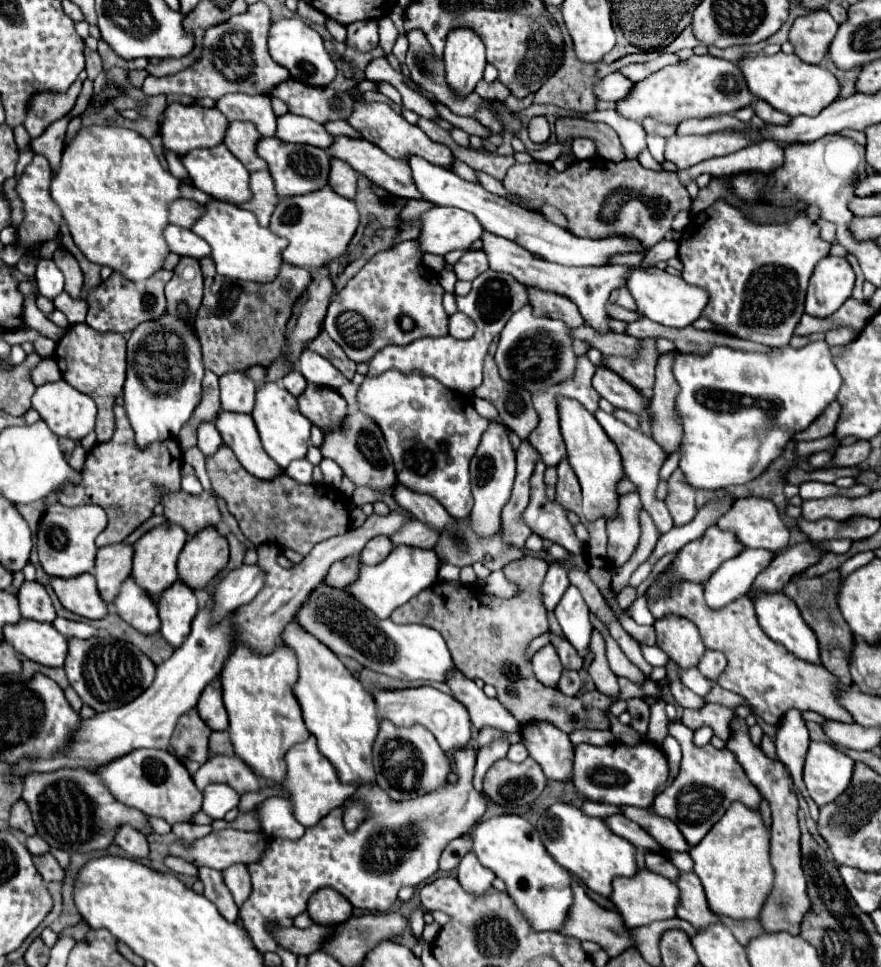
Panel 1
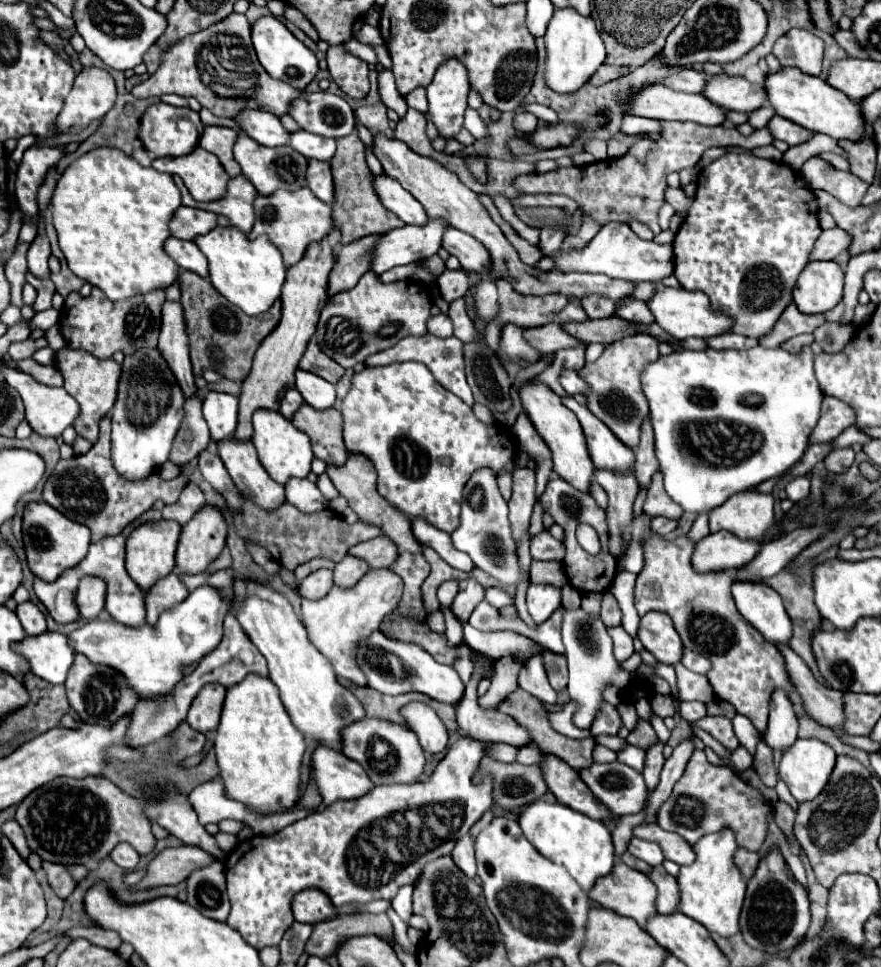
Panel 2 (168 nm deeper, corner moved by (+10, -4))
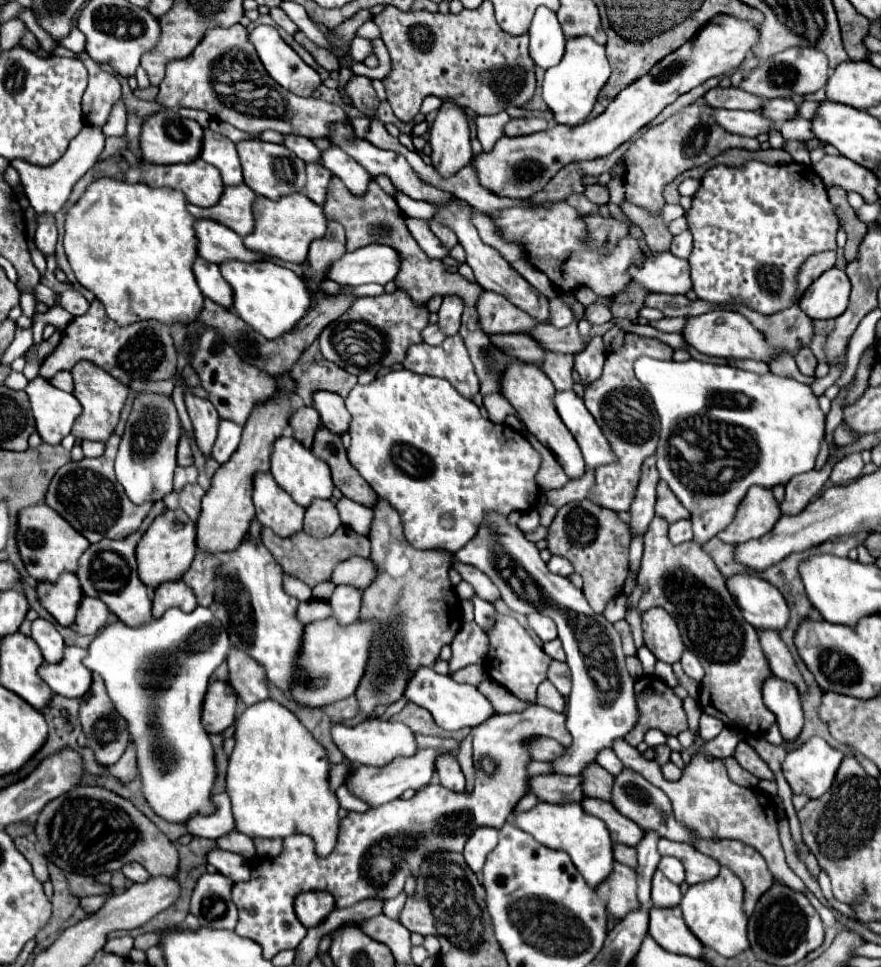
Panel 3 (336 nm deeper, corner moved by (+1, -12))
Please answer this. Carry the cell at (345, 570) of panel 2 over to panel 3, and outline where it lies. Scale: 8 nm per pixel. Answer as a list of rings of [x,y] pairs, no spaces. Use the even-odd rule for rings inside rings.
[[[340,585],[334,589],[328,603],[332,607],[332,617],[340,625],[350,625],[358,619],[360,603],[362,603],[362,591],[348,587],[348,585]]]

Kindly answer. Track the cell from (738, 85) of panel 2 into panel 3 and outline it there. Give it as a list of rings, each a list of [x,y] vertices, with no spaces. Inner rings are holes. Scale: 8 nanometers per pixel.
[[[772,99],[772,101],[766,101],[762,115],[772,119],[774,123],[784,123],[798,115],[798,105],[792,99]]]

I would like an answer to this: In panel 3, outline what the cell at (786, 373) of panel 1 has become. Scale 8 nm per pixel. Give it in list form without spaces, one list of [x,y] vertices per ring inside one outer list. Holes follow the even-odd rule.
[[[640,357],[634,363],[634,373],[652,395],[662,423],[656,449],[660,477],[690,511],[694,519],[694,539],[700,545],[716,537],[732,521],[738,503],[752,485],[772,489],[774,485],[786,485],[794,475],[814,469],[824,439],[826,417],[808,385],[774,373],[756,375],[730,365],[712,365],[696,359],[678,363]]]

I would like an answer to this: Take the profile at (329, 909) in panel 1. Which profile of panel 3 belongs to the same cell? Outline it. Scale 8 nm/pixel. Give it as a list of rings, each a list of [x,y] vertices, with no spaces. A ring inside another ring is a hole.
[[[308,891],[294,897],[294,913],[304,927],[314,927],[324,921],[330,911],[334,911],[336,903],[328,891]]]

